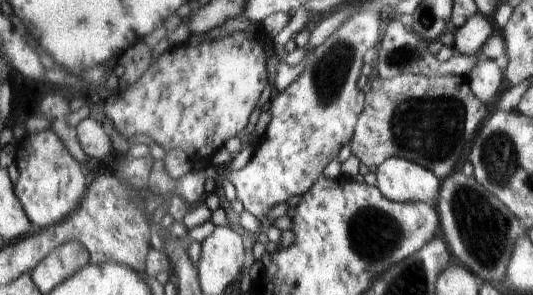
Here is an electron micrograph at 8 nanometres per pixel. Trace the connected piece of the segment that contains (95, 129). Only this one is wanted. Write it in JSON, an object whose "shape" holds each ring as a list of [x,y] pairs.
{"shape":[[[92,117],[82,119],[76,126],[78,141],[89,158],[105,160],[111,155],[110,132],[105,126]]]}

